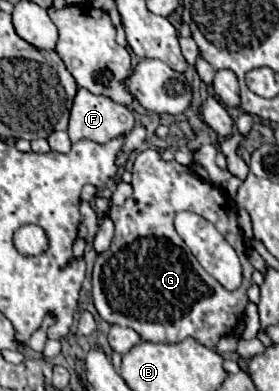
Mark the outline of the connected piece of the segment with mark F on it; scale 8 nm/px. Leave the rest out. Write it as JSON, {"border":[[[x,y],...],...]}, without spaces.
{"border":[[[84,88],[78,90],[68,124],[72,142],[92,140],[96,144],[106,144],[112,138],[128,134],[132,128],[134,116],[126,106],[112,102],[106,96],[96,96]]]}

